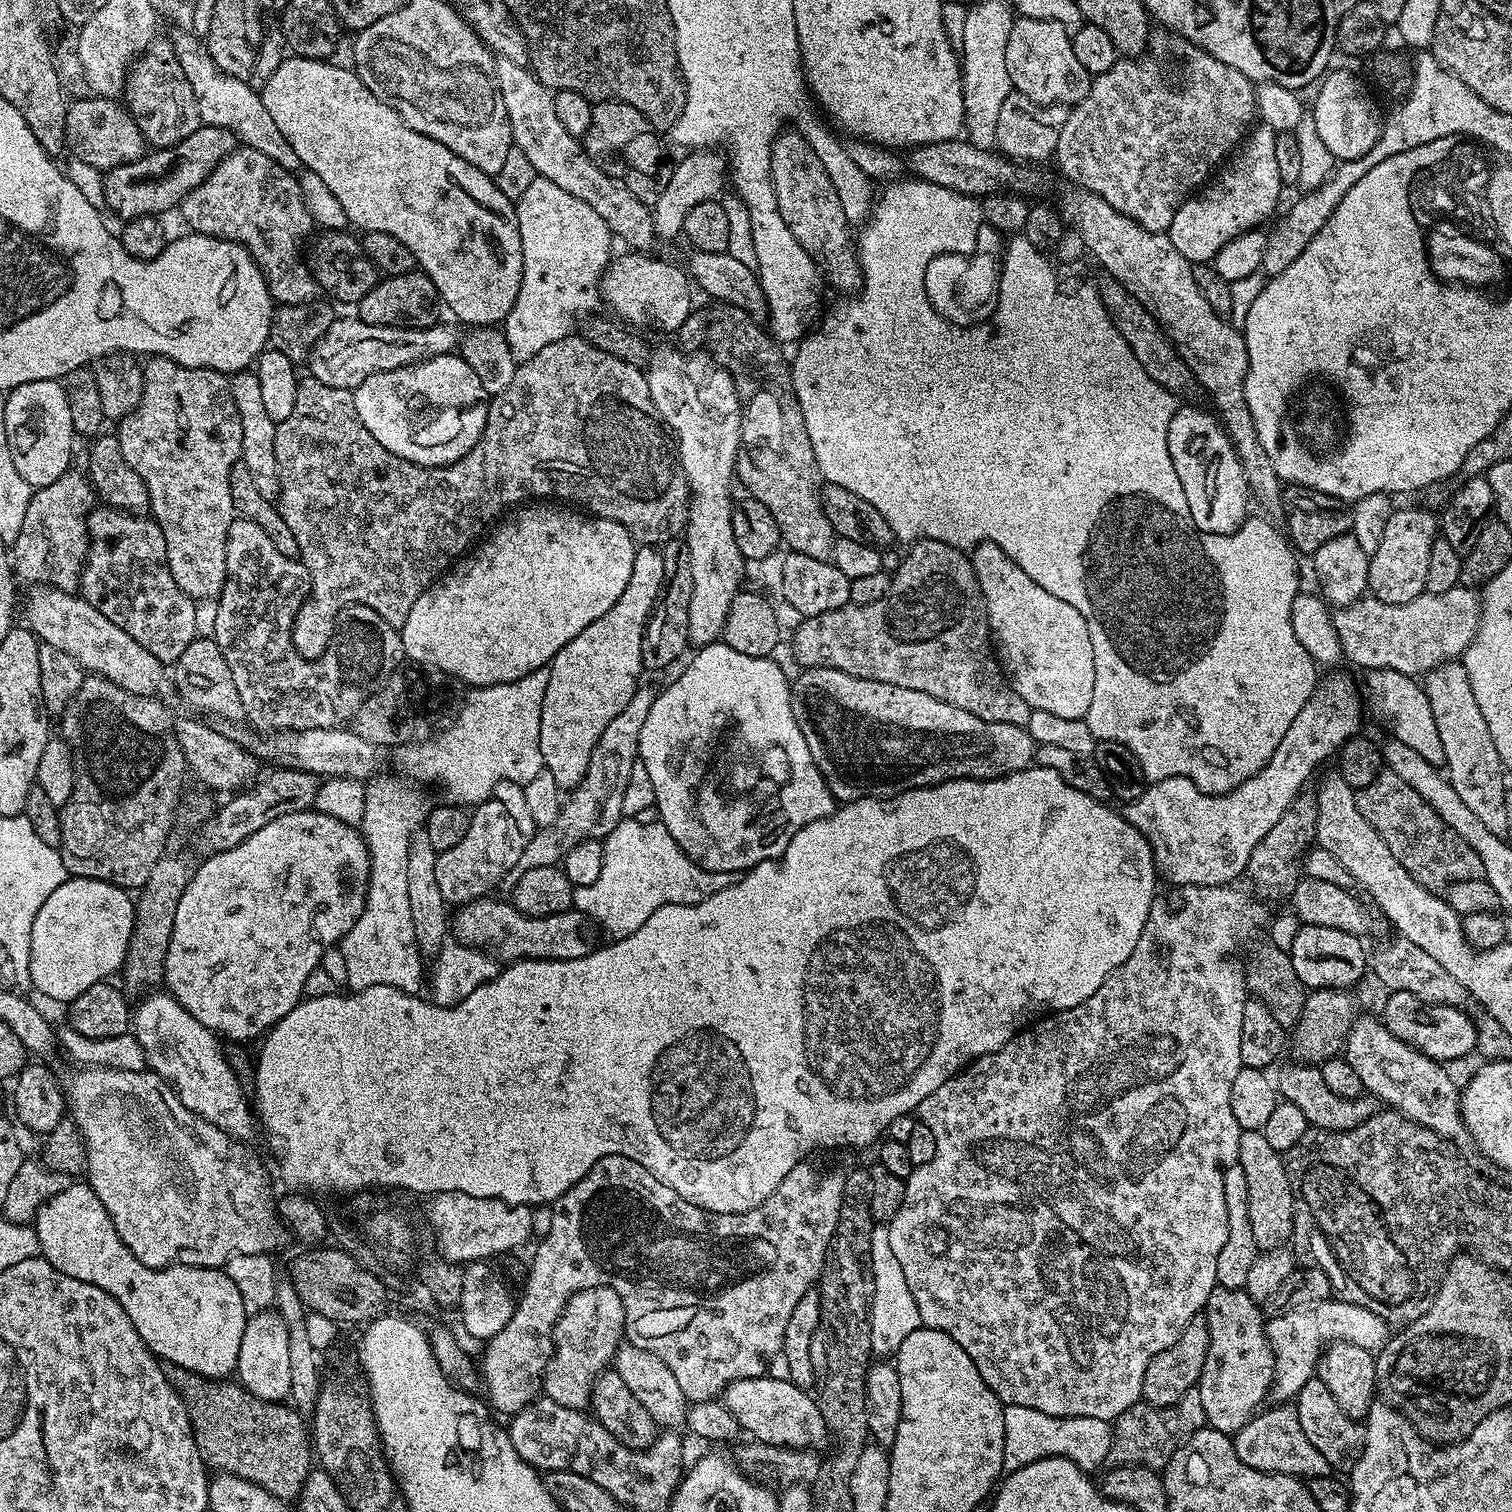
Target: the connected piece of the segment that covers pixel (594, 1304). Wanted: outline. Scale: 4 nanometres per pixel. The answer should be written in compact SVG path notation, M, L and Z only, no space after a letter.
M587 1288L575 1292L556 1323L552 1357L548 1359L542 1381L543 1395L567 1408L587 1409L592 1403L596 1377L615 1361L616 1350L621 1347L624 1320L624 1297L613 1288Z

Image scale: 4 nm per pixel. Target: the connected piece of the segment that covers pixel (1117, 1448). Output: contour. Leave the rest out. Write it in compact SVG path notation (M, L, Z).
M1199 1387L1190 1389L1178 1402L1174 1402L1165 1408L1156 1408L1153 1404L1138 1403L1127 1408L1122 1415L1114 1422L1112 1429L1112 1445L1107 1463L1112 1466L1122 1464L1140 1464L1143 1468L1154 1468L1162 1470L1170 1462L1174 1450L1178 1450L1180 1445L1192 1435L1198 1428L1205 1427L1206 1410L1202 1410L1202 1398Z

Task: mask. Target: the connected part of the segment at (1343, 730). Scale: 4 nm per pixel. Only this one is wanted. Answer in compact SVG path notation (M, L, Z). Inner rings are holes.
M1328 676L1317 683L1312 697L1298 710L1298 718L1290 722L1290 726L1276 741L1272 756L1258 772L1251 773L1248 779L1241 780L1227 790L1213 794L1204 792L1185 776L1171 776L1165 780L1149 783L1137 800L1129 800L1123 805L1122 814L1148 839L1152 847L1152 857L1156 863L1156 871L1161 881L1169 880L1172 886L1193 884L1194 886L1218 886L1232 884L1239 876L1248 871L1250 854L1254 854L1254 846L1266 838L1267 832L1282 818L1286 806L1294 802L1294 798L1305 787L1304 784L1312 776L1312 771L1319 766L1320 760L1327 756L1335 757L1344 747L1347 740L1361 731L1360 700L1351 680L1346 676Z

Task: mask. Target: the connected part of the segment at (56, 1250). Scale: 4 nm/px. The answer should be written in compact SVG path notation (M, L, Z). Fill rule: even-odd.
M74 1182L66 1190L54 1194L36 1211L34 1227L40 1243L40 1255L58 1270L90 1282L128 1309L130 1322L136 1324L142 1342L161 1361L177 1364L180 1368L194 1370L209 1380L223 1380L236 1370L238 1354L242 1346L242 1334L248 1325L249 1312L244 1308L238 1286L220 1268L195 1268L189 1264L172 1264L168 1268L147 1268L118 1238L114 1222L106 1210L98 1207L94 1190L87 1183Z

